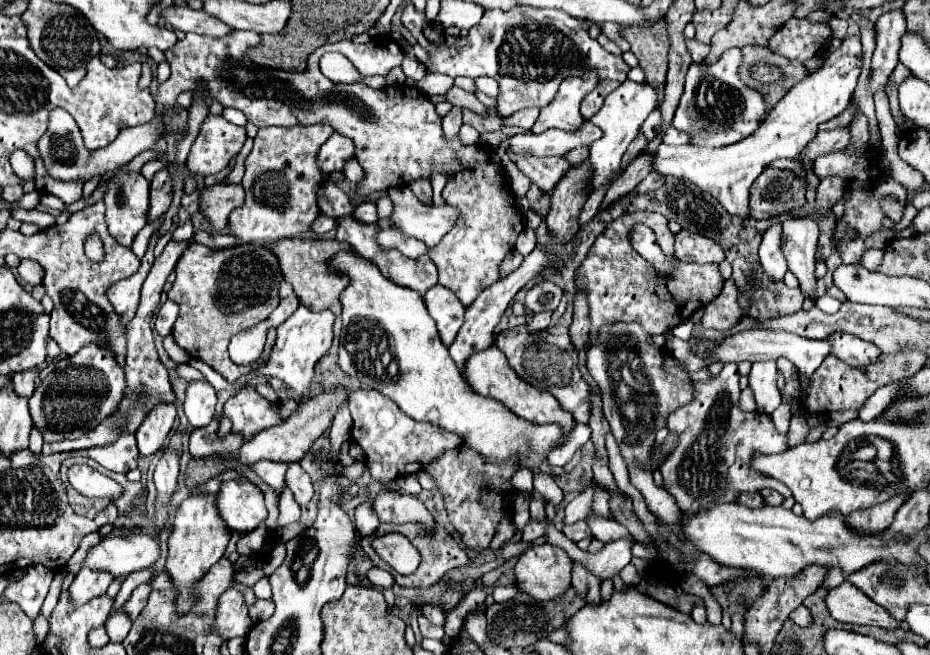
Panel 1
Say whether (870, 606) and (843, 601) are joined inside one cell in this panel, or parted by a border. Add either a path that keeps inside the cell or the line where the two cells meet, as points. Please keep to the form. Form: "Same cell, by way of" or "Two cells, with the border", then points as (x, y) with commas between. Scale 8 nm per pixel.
Same cell, by way of (856, 602)

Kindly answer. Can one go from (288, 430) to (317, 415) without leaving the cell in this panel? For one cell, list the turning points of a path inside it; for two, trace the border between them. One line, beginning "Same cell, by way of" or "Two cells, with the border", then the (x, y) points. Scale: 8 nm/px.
Same cell, by way of (301, 421)

